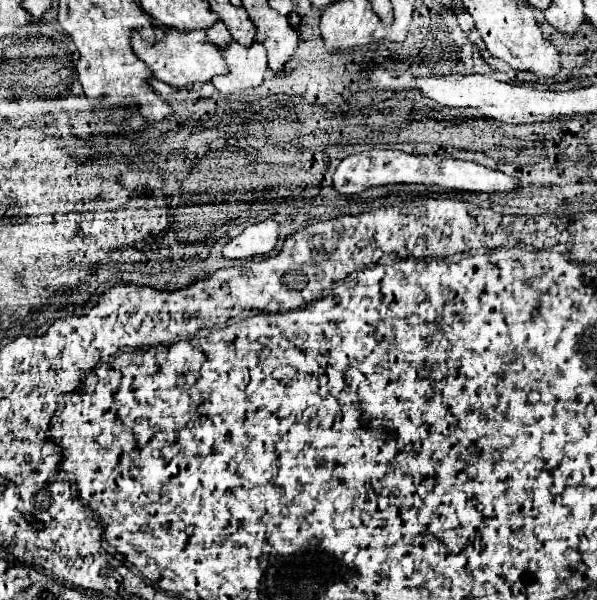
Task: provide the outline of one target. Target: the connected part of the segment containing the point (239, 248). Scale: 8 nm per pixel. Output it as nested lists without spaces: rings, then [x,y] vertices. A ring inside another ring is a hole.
[[[262,221],[246,227],[242,235],[224,245],[222,255],[226,259],[248,259],[254,255],[268,255],[278,243],[278,223]]]

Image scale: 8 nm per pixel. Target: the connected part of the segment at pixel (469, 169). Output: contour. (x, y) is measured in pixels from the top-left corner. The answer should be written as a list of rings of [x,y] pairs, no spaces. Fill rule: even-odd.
[[[372,149],[346,157],[334,173],[334,189],[340,195],[356,195],[370,187],[398,185],[398,183],[418,183],[436,185],[442,191],[478,191],[478,193],[508,193],[522,187],[520,179],[508,177],[498,171],[490,171],[472,161],[460,161],[442,155],[410,155],[404,151],[384,151]]]

